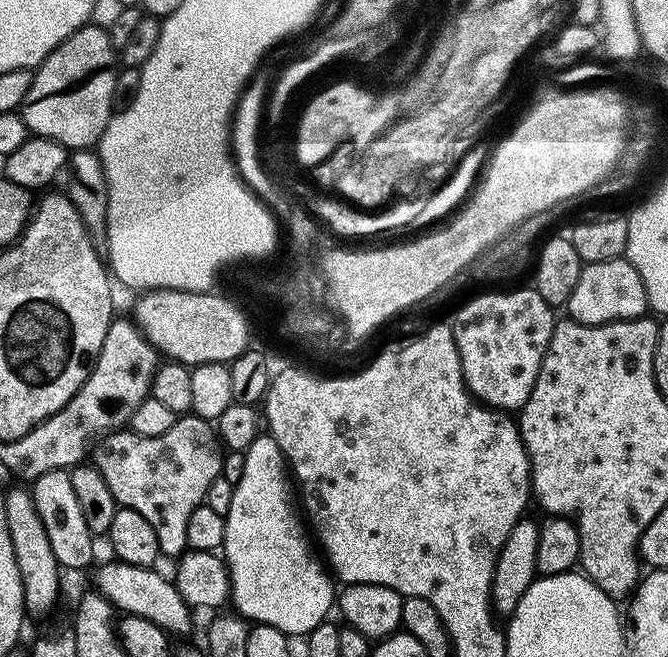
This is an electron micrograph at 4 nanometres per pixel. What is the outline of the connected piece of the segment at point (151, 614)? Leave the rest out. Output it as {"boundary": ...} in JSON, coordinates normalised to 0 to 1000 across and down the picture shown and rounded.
{"boundary":[[[178,855],[166,857],[156,860],[151,857],[142,866],[145,871],[141,895],[166,916],[175,933],[186,938],[219,941],[225,947],[231,947],[231,953],[237,953],[259,970],[286,965],[289,927],[281,924],[272,904],[266,904],[262,887],[253,878],[250,883],[234,865],[208,865]]]}

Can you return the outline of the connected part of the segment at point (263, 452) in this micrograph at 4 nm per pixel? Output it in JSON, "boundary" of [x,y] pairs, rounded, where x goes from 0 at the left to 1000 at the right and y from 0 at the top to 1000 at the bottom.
{"boundary":[[[389,661],[365,694],[367,720],[353,738],[350,770],[344,770],[344,782],[338,787],[341,799],[332,836],[341,871],[347,875],[346,924],[353,924],[349,927],[379,951],[413,954],[433,971],[460,971],[470,959],[476,959],[476,953],[488,948],[496,939],[491,936],[504,924],[504,890],[488,869],[487,860],[473,854],[473,846],[455,817],[455,804],[449,799],[451,781],[446,773],[443,781],[443,773],[437,769],[440,743],[434,735],[434,714],[413,668],[404,661]]]}

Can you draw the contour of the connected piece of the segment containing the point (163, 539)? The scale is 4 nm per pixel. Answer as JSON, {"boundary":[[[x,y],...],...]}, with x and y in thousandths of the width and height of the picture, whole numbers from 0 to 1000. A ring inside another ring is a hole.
{"boundary":[[[280,630],[271,632],[241,664],[210,664],[181,654],[154,665],[141,682],[141,711],[165,740],[180,773],[213,782],[231,801],[241,848],[268,849],[283,839],[284,787],[290,776],[307,772],[314,740],[335,721],[337,693],[319,641]]]}

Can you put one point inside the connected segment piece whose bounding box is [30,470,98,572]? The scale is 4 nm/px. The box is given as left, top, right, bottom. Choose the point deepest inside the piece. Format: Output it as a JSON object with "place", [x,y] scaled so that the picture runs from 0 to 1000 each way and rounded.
{"place":[111,830]}

